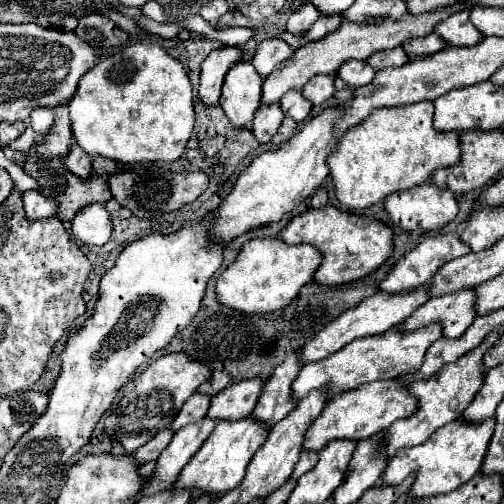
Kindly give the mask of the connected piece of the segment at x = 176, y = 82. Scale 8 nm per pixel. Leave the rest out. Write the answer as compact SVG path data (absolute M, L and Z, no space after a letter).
M135 42L123 50L101 58L81 80L73 100L69 102L69 116L77 144L89 156L103 156L121 164L135 162L173 162L183 152L193 132L193 88L185 68L171 58L163 46L155 42Z

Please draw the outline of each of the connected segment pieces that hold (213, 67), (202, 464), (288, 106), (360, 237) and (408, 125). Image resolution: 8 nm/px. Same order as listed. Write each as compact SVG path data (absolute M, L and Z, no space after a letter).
M223 46L213 50L203 66L201 66L201 86L199 86L199 98L205 104L215 104L219 102L221 96L221 86L225 80L227 70L243 60L243 48L241 46Z
M253 416L241 420L221 420L211 432L211 436L205 440L205 444L199 448L199 452L181 470L181 476L175 482L175 490L193 488L193 490L203 490L203 494L213 494L217 498L233 490L243 480L247 464L251 462L259 446L265 442L267 432L269 426L255 420Z
M289 90L289 92L281 98L281 108L283 108L283 112L285 112L287 116L291 116L295 122L303 122L303 120L309 116L313 104L301 94L301 90Z
M331 204L323 208L311 208L295 216L281 232L281 238L289 244L313 244L323 252L323 262L315 272L315 282L321 282L325 286L349 284L353 280L359 280L377 270L393 254L393 230L387 224L371 216L359 216L347 210L339 210Z
M415 102L409 106L397 108L377 108L373 110L361 124L347 130L333 154L329 154L327 164L331 170L331 178L335 184L337 200L347 208L367 208L371 204L381 202L389 194L397 190L409 190L413 186L425 184L433 170L453 166L461 158L461 140L459 132L439 132L433 128L433 102Z

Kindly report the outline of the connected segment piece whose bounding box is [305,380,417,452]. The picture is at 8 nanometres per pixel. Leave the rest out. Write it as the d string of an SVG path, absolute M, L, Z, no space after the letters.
M379 380L371 384L361 384L349 392L337 394L331 398L323 410L323 414L311 424L305 438L305 450L319 452L327 442L337 438L363 440L373 434L389 428L395 420L405 418L417 410L417 398L409 392L409 386L403 380Z

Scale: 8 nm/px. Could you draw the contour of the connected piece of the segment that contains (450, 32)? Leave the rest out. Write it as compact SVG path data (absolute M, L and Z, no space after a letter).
M461 10L447 18L445 22L437 24L435 32L451 46L475 46L483 38L481 32L471 24L469 10Z

